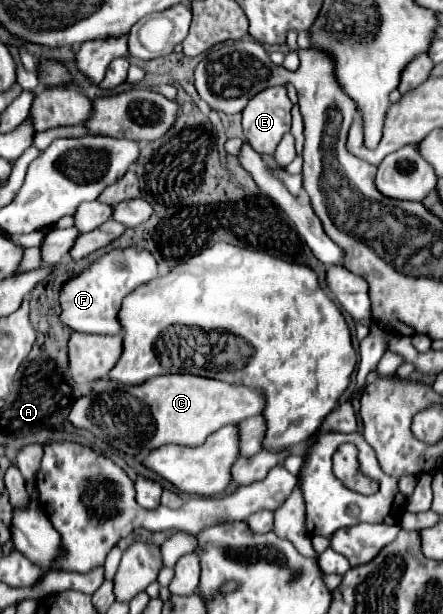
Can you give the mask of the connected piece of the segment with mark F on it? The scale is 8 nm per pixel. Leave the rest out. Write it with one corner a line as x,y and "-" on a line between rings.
134,246
124,250
110,250
108,254
100,256
90,266
86,266
78,276
62,284
58,298
62,308
60,320
68,328
84,334
104,334
104,336
120,334
118,310
122,298
140,284
154,280
156,276
158,276
156,260
148,250
138,250

